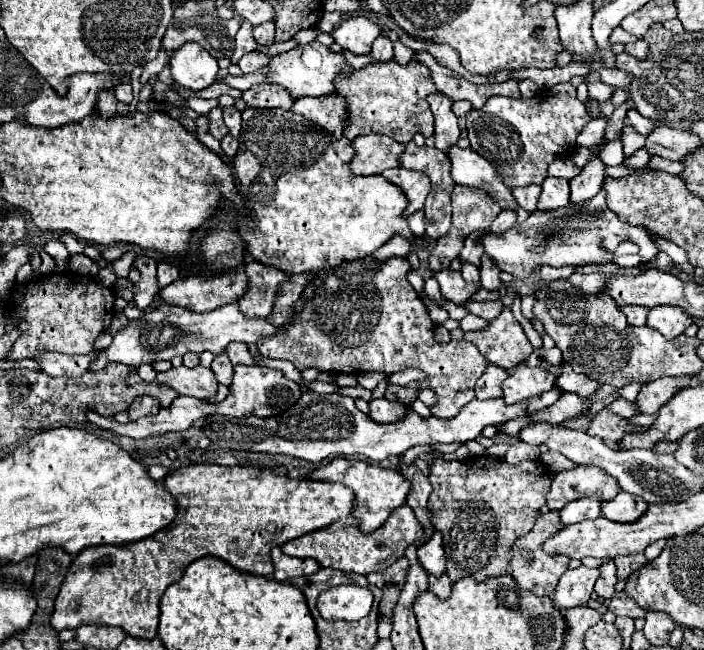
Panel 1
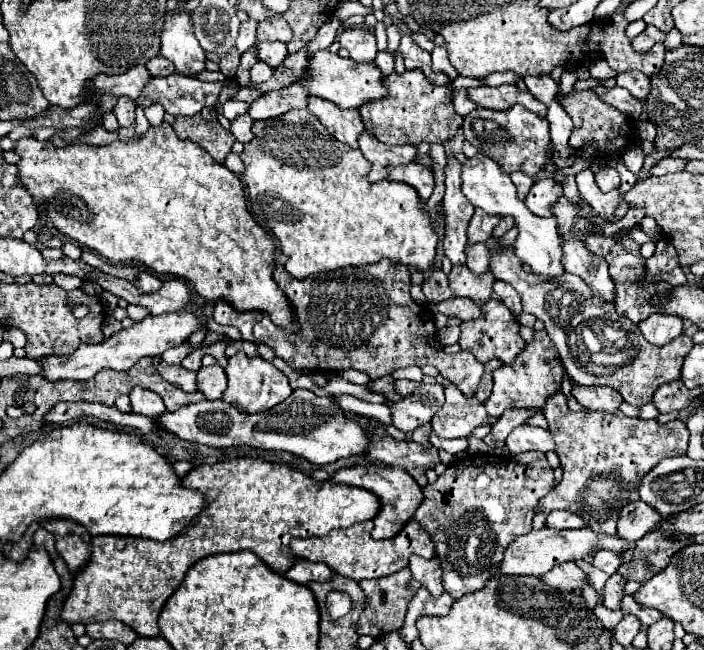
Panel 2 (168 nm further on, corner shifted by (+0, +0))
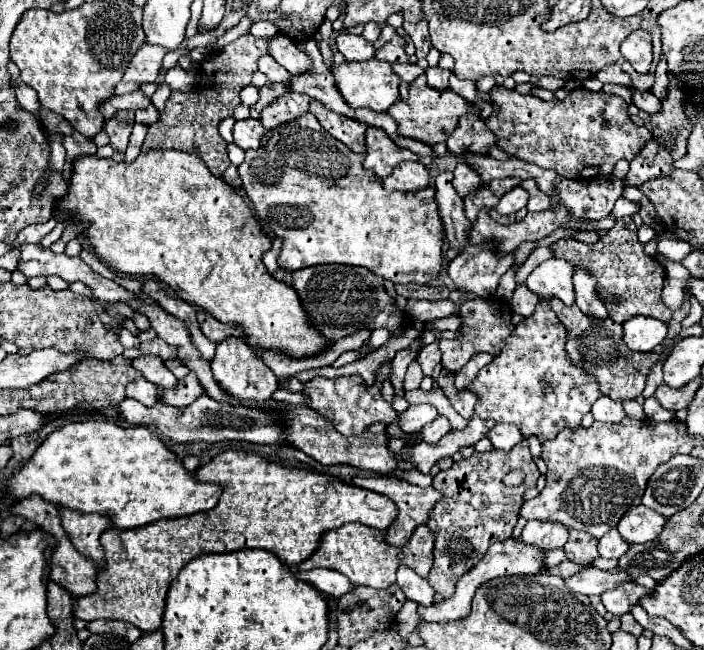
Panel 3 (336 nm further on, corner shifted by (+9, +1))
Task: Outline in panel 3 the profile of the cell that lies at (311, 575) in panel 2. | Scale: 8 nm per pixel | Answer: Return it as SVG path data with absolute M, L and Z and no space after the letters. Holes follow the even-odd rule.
M312 568L312 570L306 570L306 572L300 572L300 570L292 570L292 574L306 582L306 584L312 584L314 588L318 588L322 594L328 594L328 596L334 596L334 598L340 598L342 594L354 590L354 586L350 584L350 580L336 572L336 570L326 570L326 568Z

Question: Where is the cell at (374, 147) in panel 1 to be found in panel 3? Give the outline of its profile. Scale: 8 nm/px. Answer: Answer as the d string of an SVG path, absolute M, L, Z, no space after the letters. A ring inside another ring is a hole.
M382 128L366 130L366 152L362 164L364 168L372 170L374 176L386 178L404 160L418 160L418 156L406 148L396 146Z

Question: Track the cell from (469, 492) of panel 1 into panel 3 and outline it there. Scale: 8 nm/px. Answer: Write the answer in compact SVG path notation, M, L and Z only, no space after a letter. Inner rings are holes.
M526 440L516 444L508 454L500 449L474 452L470 458L462 458L454 462L452 468L440 470L434 476L432 488L442 492L442 500L438 500L438 506L430 510L430 520L426 524L436 536L434 564L428 574L428 582L440 596L450 598L458 578L470 572L478 560L482 560L490 544L512 536L520 506L524 502L524 492L536 486L536 480L538 468L530 456ZM512 470L524 472L526 478L520 486L506 486L502 482L502 478Z

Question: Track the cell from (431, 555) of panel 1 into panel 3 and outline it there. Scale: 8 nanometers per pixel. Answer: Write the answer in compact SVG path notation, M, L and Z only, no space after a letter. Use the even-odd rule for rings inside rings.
M398 568L398 586L404 590L408 600L414 600L422 606L430 606L434 598L434 588L428 584L426 578L418 576L412 568Z

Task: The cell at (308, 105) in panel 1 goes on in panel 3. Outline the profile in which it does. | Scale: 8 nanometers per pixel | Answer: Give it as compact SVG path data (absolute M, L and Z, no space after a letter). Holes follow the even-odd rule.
M310 100L310 112L318 118L318 122L340 142L344 142L352 152L364 152L364 132L366 124L346 118L342 114L330 112L324 108L320 100Z

